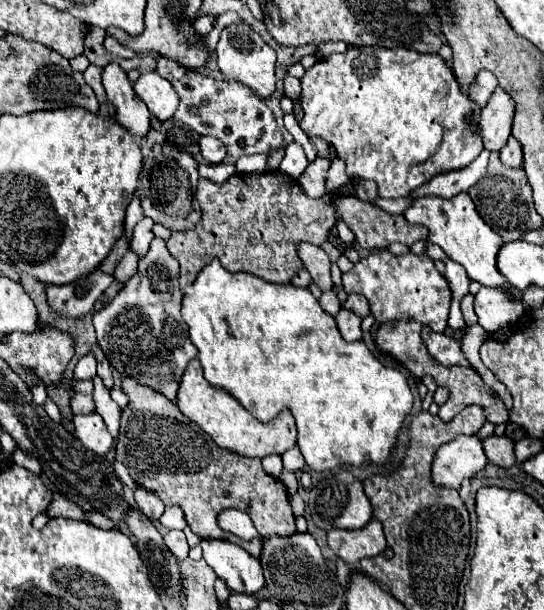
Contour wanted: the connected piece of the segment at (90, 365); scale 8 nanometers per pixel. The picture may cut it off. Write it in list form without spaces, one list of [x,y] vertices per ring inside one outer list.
[[[84,355],[74,369],[74,379],[82,381],[82,379],[92,379],[94,375],[96,375],[96,359],[92,359],[90,355]]]

